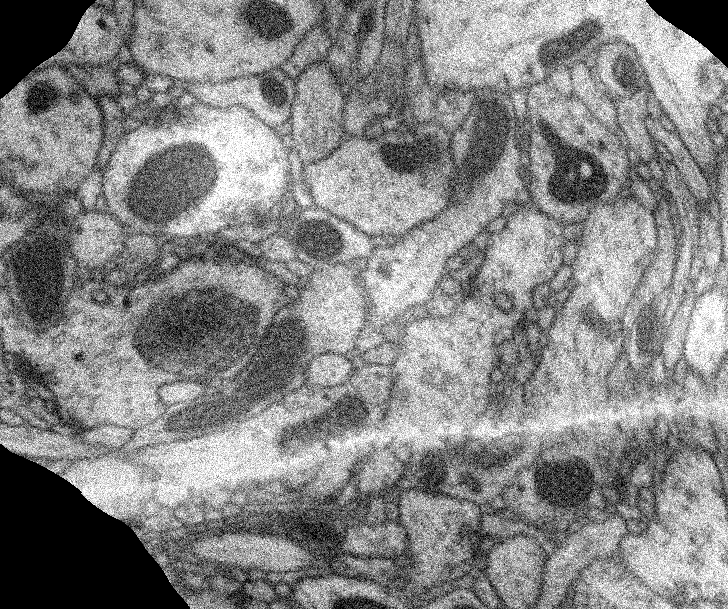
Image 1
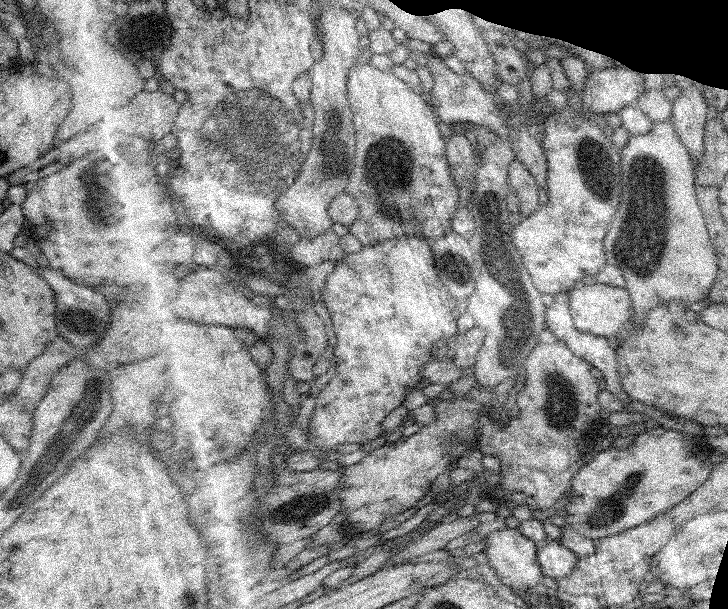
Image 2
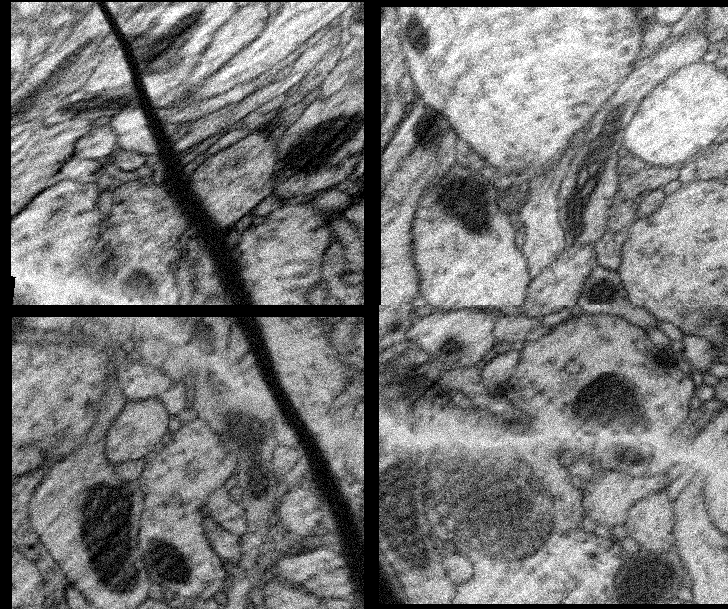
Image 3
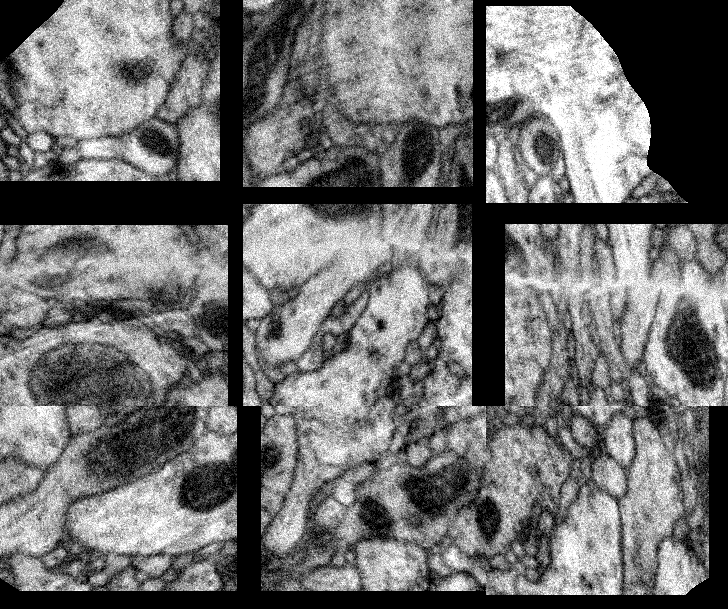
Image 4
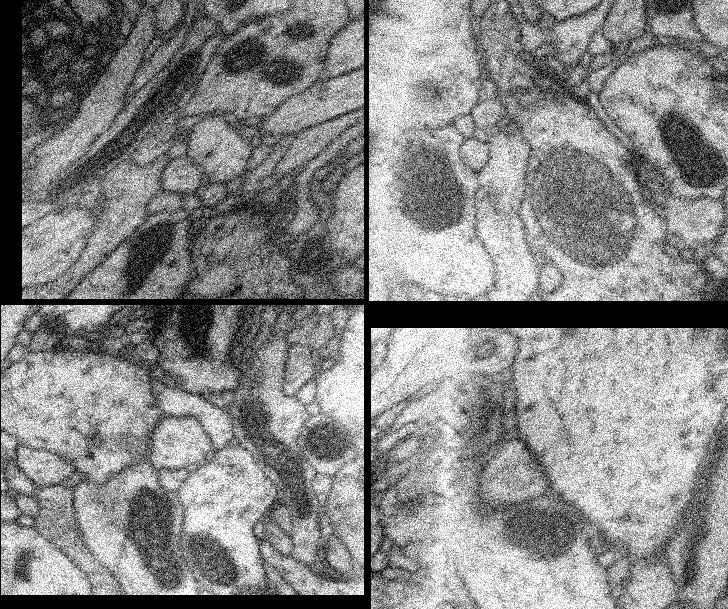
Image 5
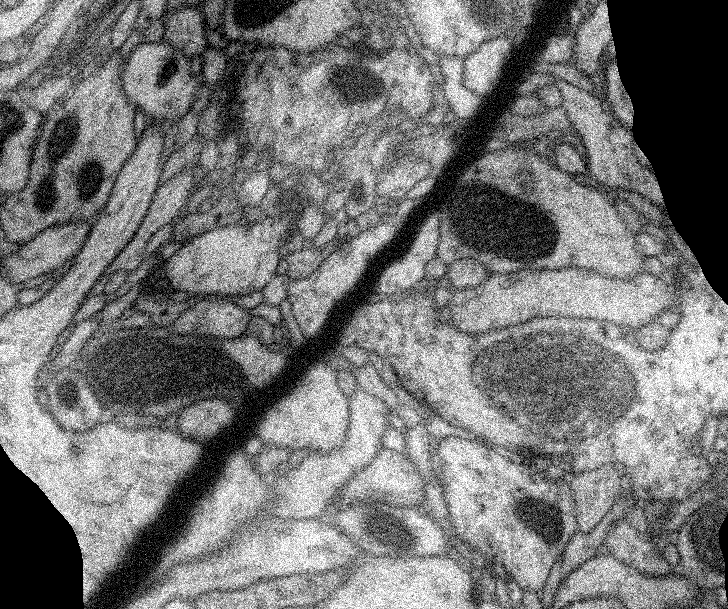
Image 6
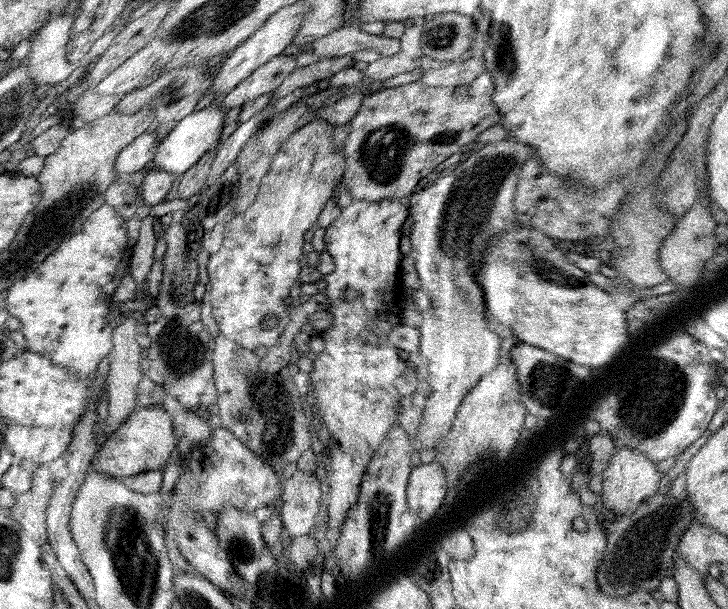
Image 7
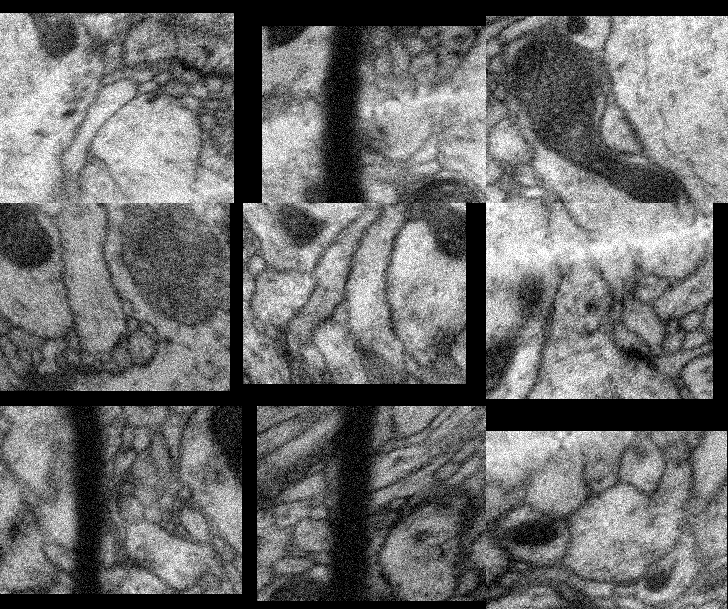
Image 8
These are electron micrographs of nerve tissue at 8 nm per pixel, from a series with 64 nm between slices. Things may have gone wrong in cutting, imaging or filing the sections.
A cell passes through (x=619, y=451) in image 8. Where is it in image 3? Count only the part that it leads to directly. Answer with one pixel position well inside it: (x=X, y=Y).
(x=639, y=178)

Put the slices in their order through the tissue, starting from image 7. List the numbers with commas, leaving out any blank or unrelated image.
7, 1, 4, 3, 2, 5, 6, 8

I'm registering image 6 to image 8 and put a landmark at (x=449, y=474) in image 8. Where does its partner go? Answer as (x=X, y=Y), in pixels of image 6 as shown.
(x=116, y=283)

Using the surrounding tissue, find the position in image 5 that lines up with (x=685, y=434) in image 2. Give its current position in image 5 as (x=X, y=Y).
(x=65, y=336)

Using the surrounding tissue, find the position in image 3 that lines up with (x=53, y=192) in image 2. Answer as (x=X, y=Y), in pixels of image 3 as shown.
(x=667, y=405)

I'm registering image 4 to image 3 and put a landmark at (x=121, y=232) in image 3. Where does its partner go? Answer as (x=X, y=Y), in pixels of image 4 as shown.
(x=537, y=491)

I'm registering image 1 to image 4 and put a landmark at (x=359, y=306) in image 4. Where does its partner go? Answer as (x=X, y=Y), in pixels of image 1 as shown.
(x=477, y=256)

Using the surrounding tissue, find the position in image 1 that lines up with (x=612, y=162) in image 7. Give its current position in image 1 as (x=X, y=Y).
(x=438, y=41)

